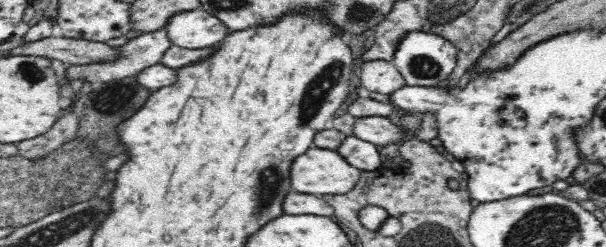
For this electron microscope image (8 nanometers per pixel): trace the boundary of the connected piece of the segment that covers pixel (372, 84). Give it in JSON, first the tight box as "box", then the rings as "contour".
{"box":[359,61,405,95],"contour":[[[373,61],[359,64],[359,66],[361,67],[360,80],[363,91],[390,95],[391,92],[405,85],[399,70],[391,62]]]}

